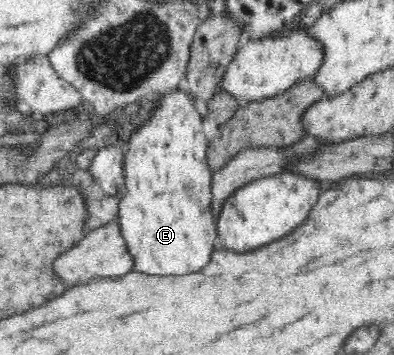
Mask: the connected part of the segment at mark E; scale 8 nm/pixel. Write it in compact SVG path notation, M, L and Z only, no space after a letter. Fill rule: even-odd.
M180 89L168 91L163 95L157 110L151 114L149 122L145 122L142 128L139 128L130 138L128 151L125 152L125 196L121 198L119 204L118 221L121 232L129 253L133 255L135 261L134 270L149 276L185 276L195 274L202 268L205 268L211 260L211 254L217 249L218 241L216 236L216 218L211 208L212 200L212 171L207 162L208 139L202 129L203 117L197 112L194 106L194 99L191 94L181 91Z

